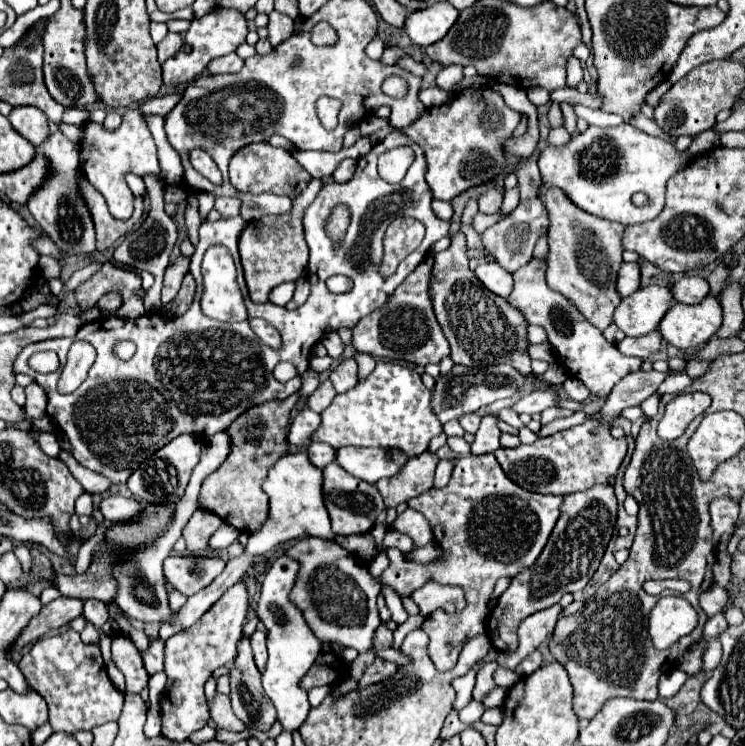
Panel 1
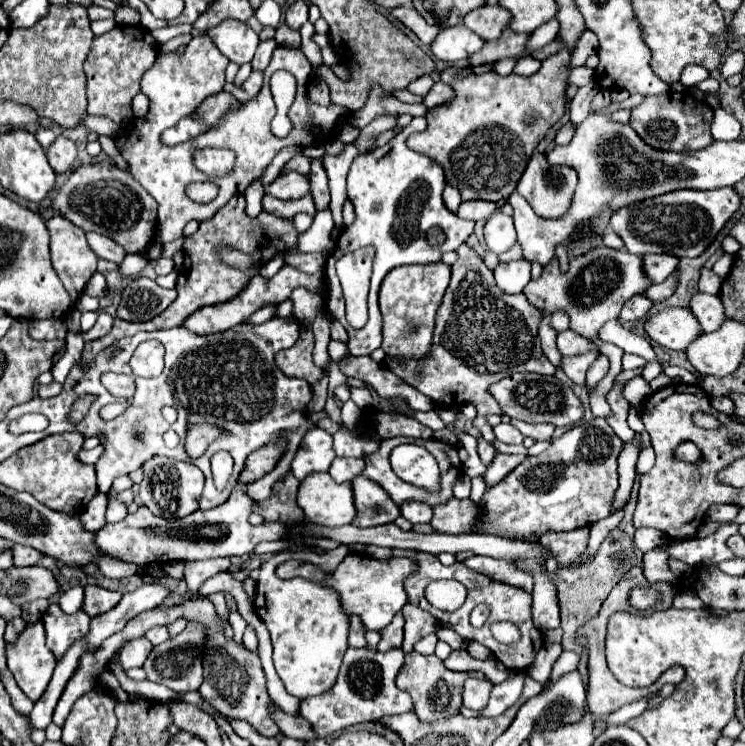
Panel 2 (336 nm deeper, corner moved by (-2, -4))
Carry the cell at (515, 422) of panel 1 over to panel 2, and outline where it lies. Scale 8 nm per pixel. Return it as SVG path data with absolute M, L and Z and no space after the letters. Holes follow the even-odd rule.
M501 422L501 424L495 426L493 430L495 430L497 440L501 440L501 442L505 442L505 444L523 444L523 438L525 438L525 436L523 436L517 428L513 428L509 422Z

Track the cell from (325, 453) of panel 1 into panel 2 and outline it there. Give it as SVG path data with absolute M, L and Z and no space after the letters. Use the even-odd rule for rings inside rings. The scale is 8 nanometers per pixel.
M335 458L331 464L329 474L335 482L351 482L355 476L359 476L365 468L365 462L361 458Z

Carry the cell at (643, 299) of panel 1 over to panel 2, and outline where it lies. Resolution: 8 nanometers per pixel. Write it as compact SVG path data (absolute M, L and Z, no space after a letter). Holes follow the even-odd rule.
M669 308L651 316L645 324L651 340L669 350L685 352L685 348L701 336L701 326L689 308Z

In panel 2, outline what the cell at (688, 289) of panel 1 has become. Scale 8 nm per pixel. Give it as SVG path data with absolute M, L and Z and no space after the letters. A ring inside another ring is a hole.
M703 292L695 294L691 300L691 312L699 320L703 332L715 332L725 322L725 308L719 296L711 296Z

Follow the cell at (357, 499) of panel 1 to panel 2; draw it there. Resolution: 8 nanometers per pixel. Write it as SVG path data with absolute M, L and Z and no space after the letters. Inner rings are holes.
M357 476L353 482L355 492L355 506L357 506L357 518L353 520L355 526L379 526L395 522L395 518L401 514L399 506L389 498L381 486L365 476Z

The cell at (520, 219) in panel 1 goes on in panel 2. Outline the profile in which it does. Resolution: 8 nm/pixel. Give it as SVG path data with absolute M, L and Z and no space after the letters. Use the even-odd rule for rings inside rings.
M497 210L485 222L485 244L487 244L487 248L495 254L501 254L501 252L509 250L515 244L515 240L517 240L517 234L515 234L513 218Z

